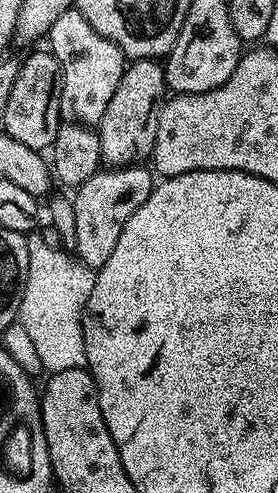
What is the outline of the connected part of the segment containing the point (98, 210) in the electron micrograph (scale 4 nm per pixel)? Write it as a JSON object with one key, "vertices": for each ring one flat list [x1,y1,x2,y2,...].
{"vertices":[[127,166,107,167,88,178,73,193,76,210,76,251,77,259,95,270,104,266,108,258,112,258,112,250,116,250,116,242,128,226,128,218,144,206,148,194,153,190,156,180,149,167]]}

